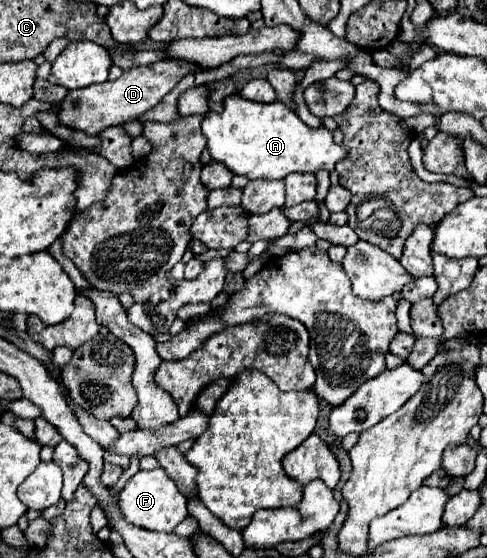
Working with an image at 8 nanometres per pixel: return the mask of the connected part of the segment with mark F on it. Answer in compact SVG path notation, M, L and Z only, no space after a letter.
M161 467L153 469L153 471L135 473L127 481L127 485L121 489L119 497L121 497L121 511L123 511L125 519L143 529L171 533L173 527L189 515L187 499L181 495L175 481L171 481L171 477Z

